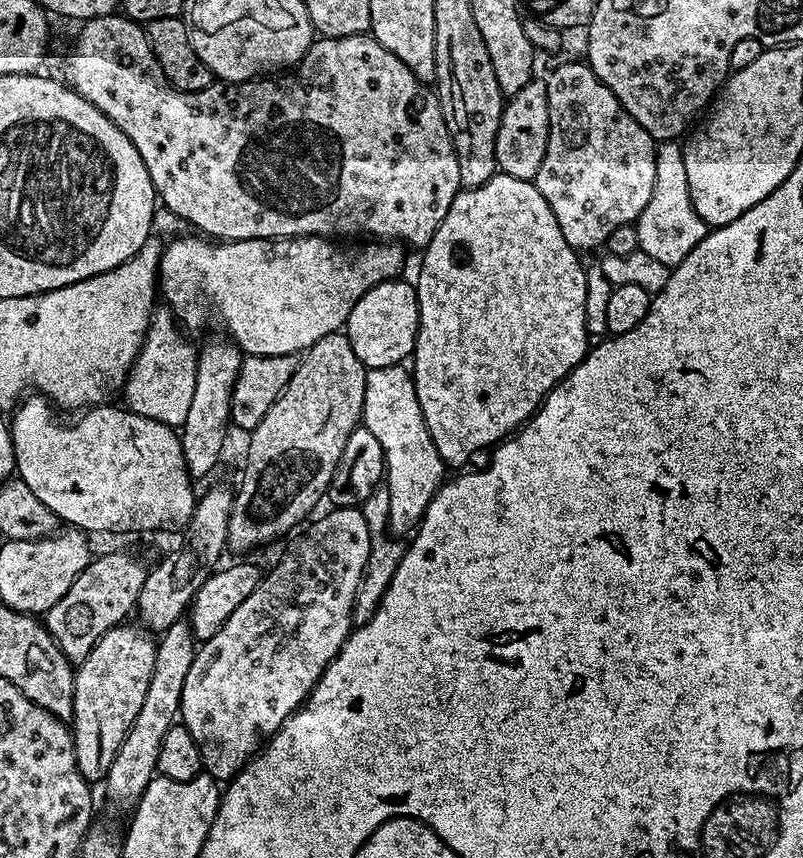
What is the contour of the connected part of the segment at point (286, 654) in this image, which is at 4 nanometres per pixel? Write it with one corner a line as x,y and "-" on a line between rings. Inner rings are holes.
359,507
354,508
332,508
328,510
325,516
317,515
299,533
300,537
285,550
280,556
280,561
267,569
266,575
261,580
260,585
253,590
248,598
228,618
213,637
203,641
197,647
196,657
190,666
190,674
186,674
186,686
182,686
182,702
180,703
179,719
182,724
188,728
194,738
194,742
200,747
201,758
203,760
203,771
212,776
217,782
227,782
233,776
243,772
245,764
261,751
262,745
267,741
269,736
273,736
280,727
296,712
296,709
303,705
309,694
314,690
318,678
326,670
326,666
342,650
349,632
354,625
352,622
352,607
354,598
358,594
360,579
366,566
366,558
370,558
370,542
372,535
366,526
366,518

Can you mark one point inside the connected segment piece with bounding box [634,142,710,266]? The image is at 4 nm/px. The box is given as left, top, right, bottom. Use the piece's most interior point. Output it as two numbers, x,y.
669,228

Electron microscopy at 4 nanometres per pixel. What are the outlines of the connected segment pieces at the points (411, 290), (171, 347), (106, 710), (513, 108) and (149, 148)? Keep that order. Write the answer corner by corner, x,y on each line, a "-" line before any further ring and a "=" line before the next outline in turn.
397,278
387,280
370,290
366,290
366,294
362,294
362,298
358,298
354,310
350,310
346,335
354,354
358,354
358,358
364,363
365,369
369,369
404,364
416,351
416,335
419,329
420,311
418,310
416,289
409,281
407,284
404,278
=
165,304
156,305
144,335
143,346
140,347
122,389
129,411
175,428
183,427
197,382
198,352
183,334
171,308
=
125,622
102,634
100,641
92,647
86,659
79,661
74,672
74,698
70,721
72,749
76,755
78,770
89,782
95,782
95,780
100,782
107,776
114,762
114,754
118,754
118,746
122,746
134,718
138,718
138,710
142,710
142,702
146,702
150,674
154,674
157,641
143,627
133,624
=
533,78
518,94
514,94
505,103
504,113
496,135
496,166
503,175
535,181
538,166
542,166
542,158
546,154
548,141
548,86
543,79
=
113,14
110,16
99,16
93,20
85,20
79,25
80,33
76,36
76,45
72,48
72,53
68,56
68,77
67,83
82,98
86,98
86,102
90,102
98,110
102,110
102,114
106,114
106,118
110,118
110,122
114,122
114,126
118,126
118,130
122,130
122,134
126,134
126,138
130,138
130,142
134,146
134,150
138,150
138,154
142,158
142,162
146,166
146,170
152,179
152,185
156,191
159,203
164,204
177,216
180,220
189,220
197,233
203,234
208,238
215,238
220,242
229,240
282,240
285,238
295,238
298,236
323,236
325,238
340,238
336,236
372,236
368,238
379,238
384,242
399,242
401,245
420,244
426,246
432,241
432,236
440,228
442,218
446,218
446,210
450,210
450,206
454,202
456,193
461,191
462,185
460,175
458,174
458,158
456,151
452,145
450,134
446,130
446,122
444,115
440,109
440,101
433,89
426,86
425,81
419,80
415,74
408,69
406,62
402,62
394,54
390,54
390,50
386,50
371,35
363,36
347,36
346,38
338,38
330,40
327,38
313,39
311,46
306,50
306,54
300,59
300,63
295,65
291,70
285,71
283,74
277,75
275,78
257,78
254,80
244,80
240,84
229,84
227,82
214,82
209,88
204,88
201,92
183,92
178,90
166,78
166,74
162,70
162,66
158,66
158,58
154,58
152,47
148,41
148,33
135,20
128,19
123,14

